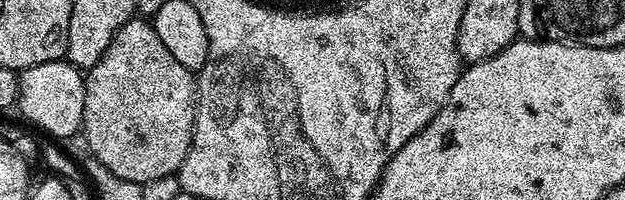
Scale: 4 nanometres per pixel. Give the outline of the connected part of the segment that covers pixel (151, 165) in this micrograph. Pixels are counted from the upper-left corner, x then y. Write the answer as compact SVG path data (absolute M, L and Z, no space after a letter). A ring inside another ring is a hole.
M135 16L113 36L101 60L86 71L81 138L87 141L89 153L118 178L142 184L170 174L178 175L193 140L196 101L196 75L168 52L150 21Z

